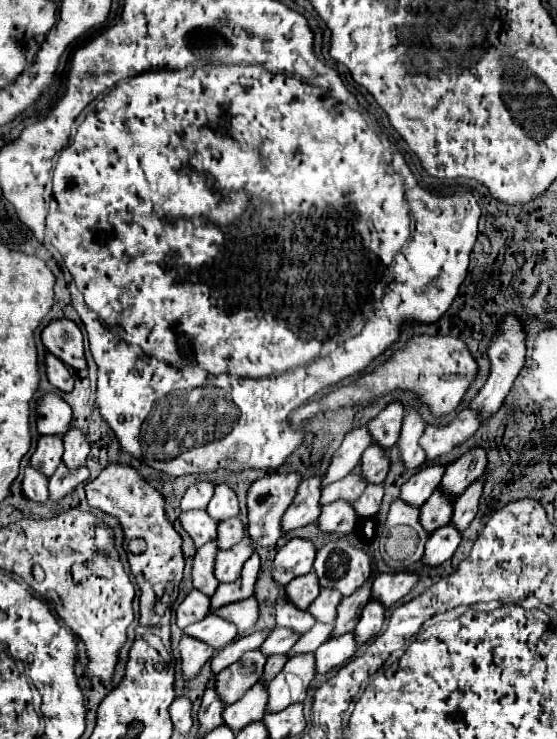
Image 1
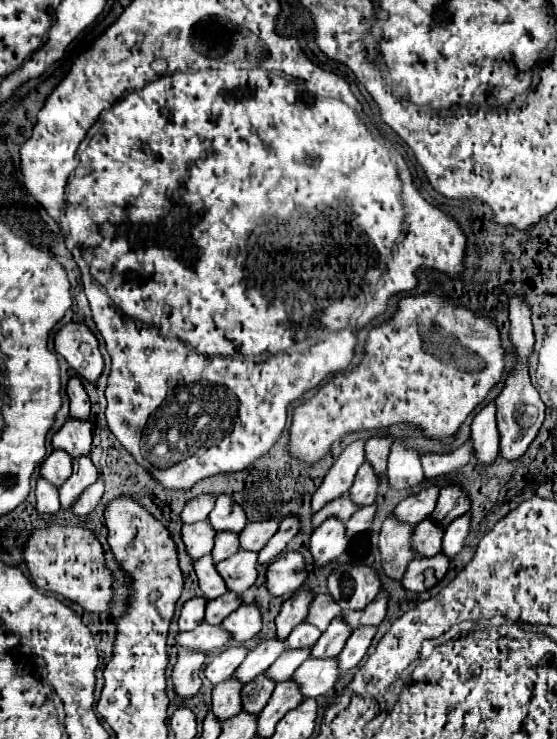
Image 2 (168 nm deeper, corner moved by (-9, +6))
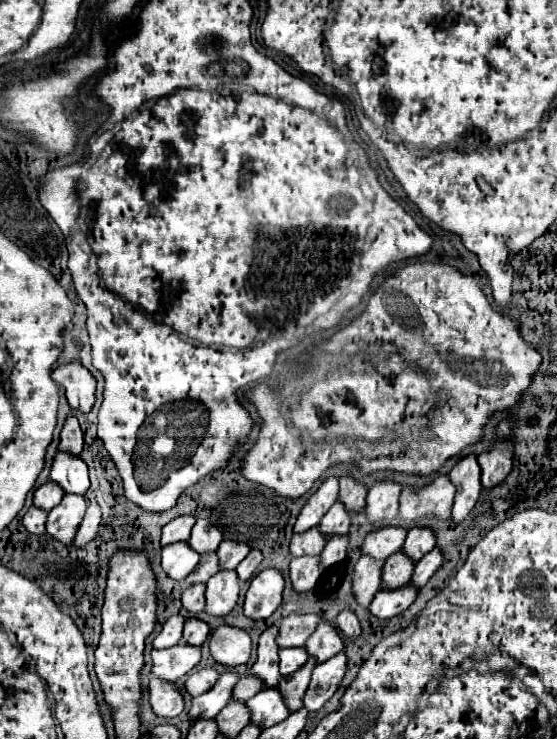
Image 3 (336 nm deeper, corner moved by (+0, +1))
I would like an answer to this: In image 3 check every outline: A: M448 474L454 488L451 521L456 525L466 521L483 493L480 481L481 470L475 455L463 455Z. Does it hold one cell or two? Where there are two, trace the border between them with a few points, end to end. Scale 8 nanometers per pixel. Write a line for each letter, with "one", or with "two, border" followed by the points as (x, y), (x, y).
A: one

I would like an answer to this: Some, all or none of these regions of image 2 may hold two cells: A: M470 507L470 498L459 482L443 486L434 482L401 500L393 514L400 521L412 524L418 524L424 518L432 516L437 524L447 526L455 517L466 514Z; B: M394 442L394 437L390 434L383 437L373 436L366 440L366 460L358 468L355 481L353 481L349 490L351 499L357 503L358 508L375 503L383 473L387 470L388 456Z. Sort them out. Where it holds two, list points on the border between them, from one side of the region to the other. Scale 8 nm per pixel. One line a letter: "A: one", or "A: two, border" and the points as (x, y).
A: two, border (441, 486), (438, 489), (435, 507), (431, 511), (431, 515)
B: two, border (366, 460), (374, 468), (382, 477)

